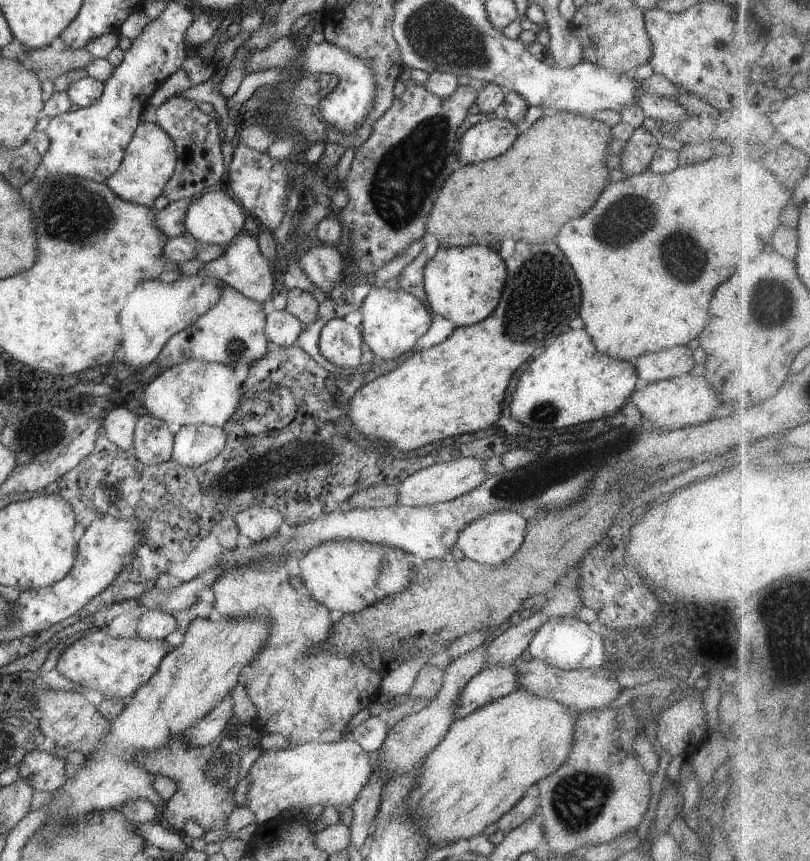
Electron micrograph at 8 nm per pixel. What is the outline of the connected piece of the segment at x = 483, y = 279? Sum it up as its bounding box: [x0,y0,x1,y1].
[423,245,508,327]

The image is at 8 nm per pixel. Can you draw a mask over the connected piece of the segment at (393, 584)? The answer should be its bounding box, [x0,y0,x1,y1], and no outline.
[299,540,415,614]

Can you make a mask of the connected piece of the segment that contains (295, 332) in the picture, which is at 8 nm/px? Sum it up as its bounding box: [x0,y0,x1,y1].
[265,310,304,348]

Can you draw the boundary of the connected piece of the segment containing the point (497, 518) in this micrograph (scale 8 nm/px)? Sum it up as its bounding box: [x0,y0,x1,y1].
[456,512,527,566]

